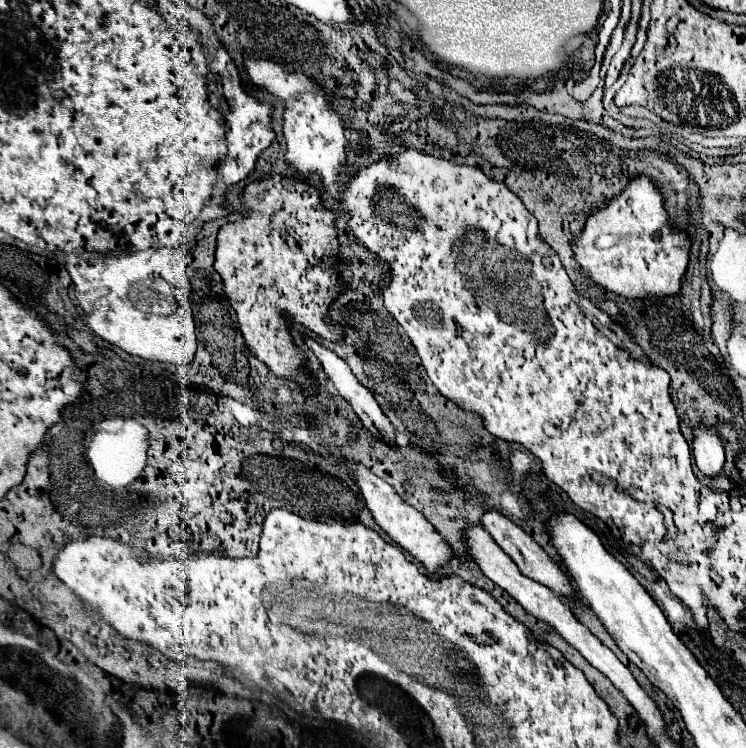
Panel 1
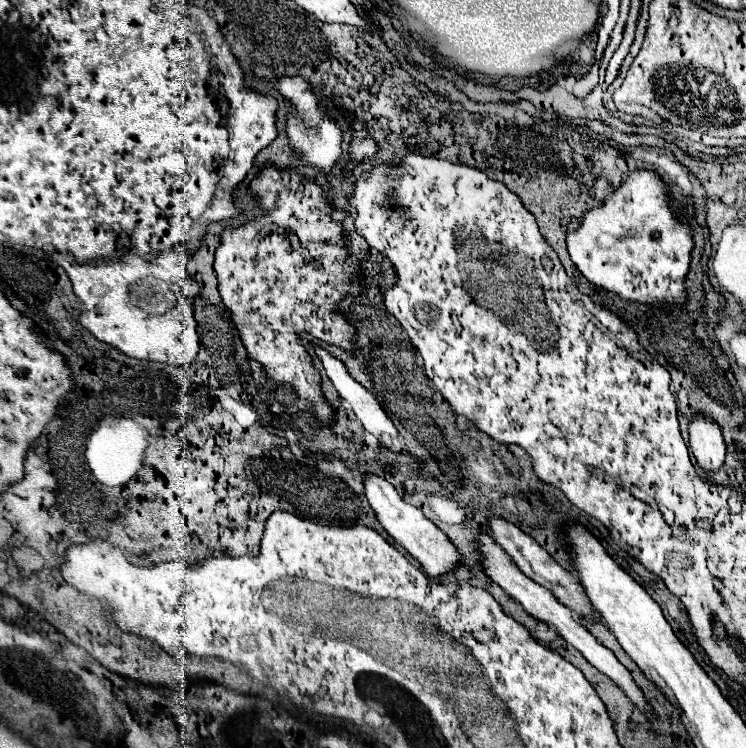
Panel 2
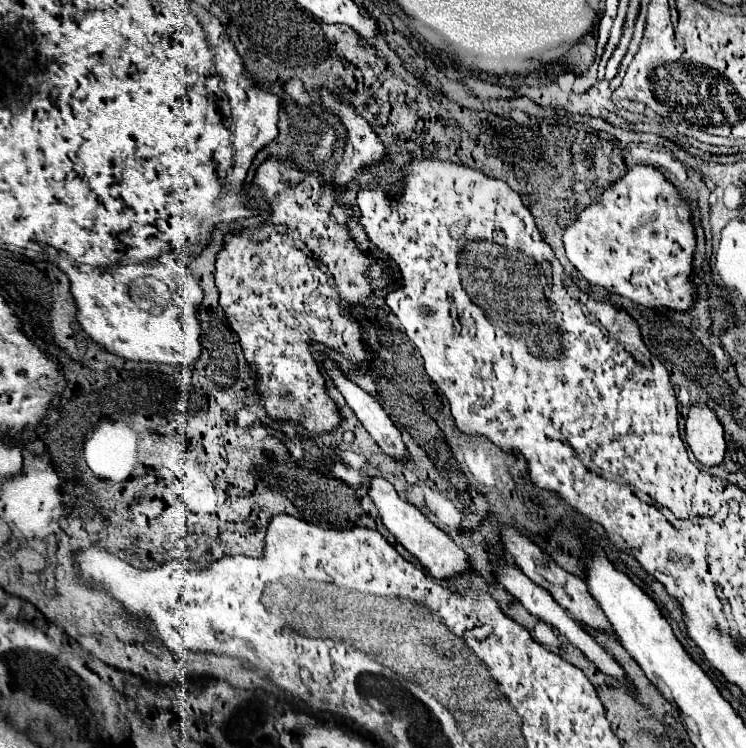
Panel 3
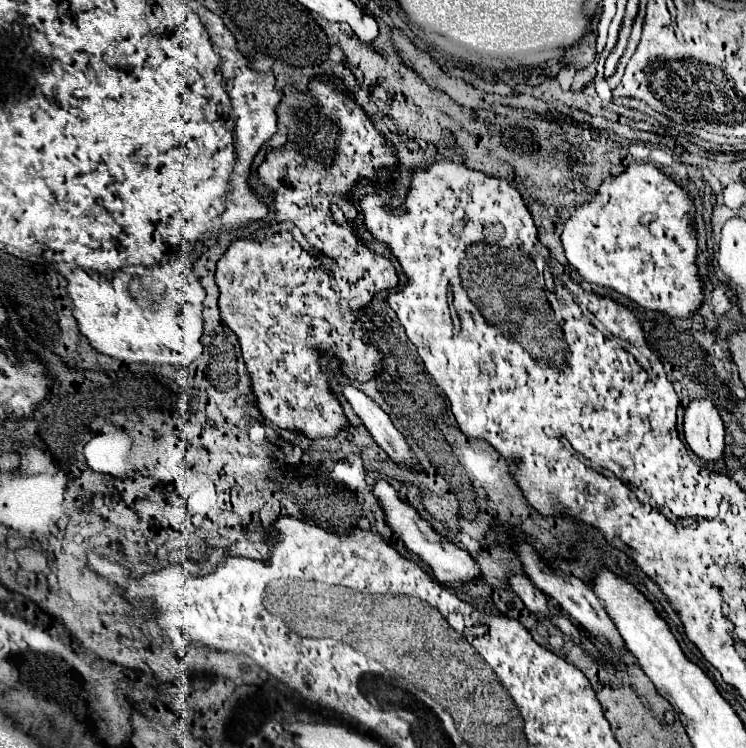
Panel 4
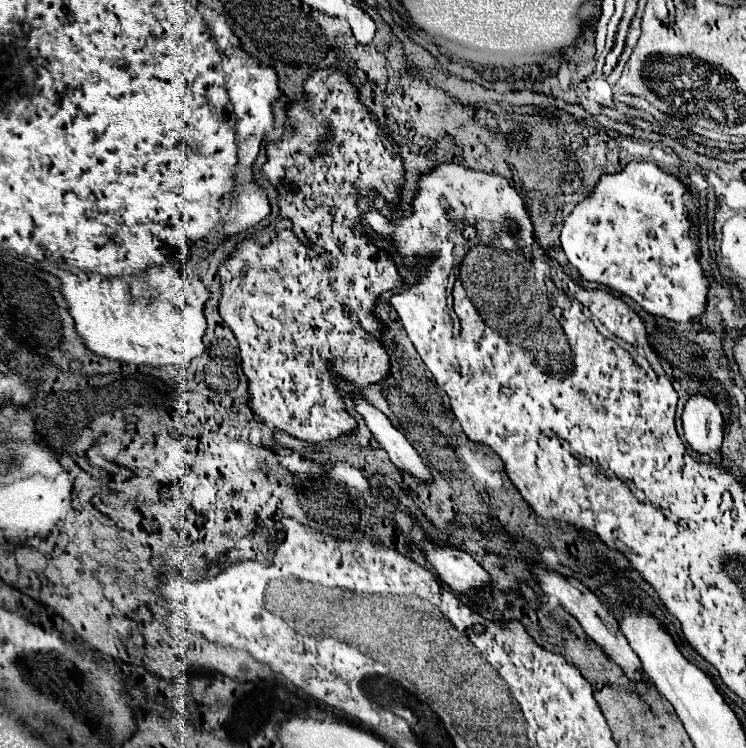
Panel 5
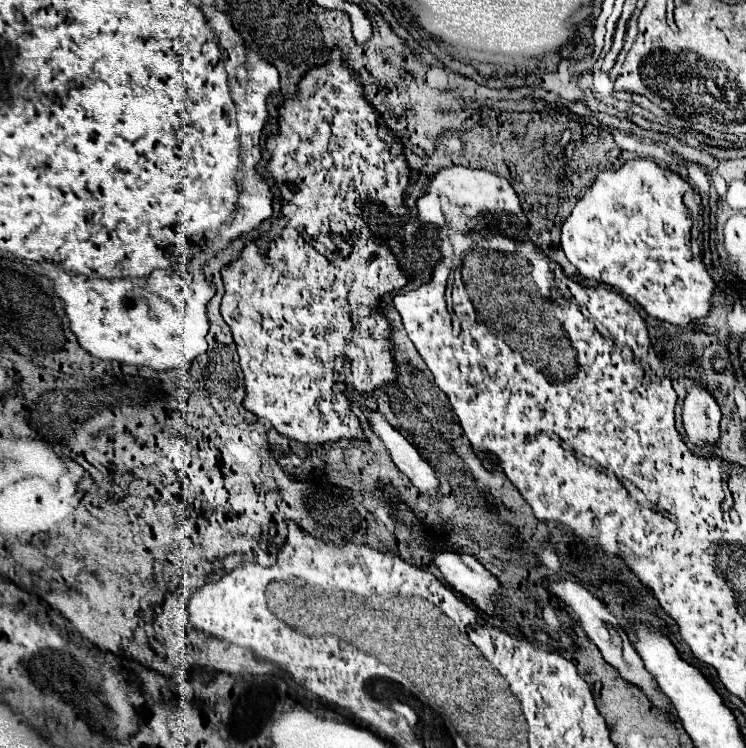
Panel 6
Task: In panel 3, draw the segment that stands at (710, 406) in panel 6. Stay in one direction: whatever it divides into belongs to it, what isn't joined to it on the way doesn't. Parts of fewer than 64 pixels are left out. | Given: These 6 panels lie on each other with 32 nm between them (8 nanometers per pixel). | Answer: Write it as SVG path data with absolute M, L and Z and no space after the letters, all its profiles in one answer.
M692 404L686 416L686 442L704 466L718 466L724 460L724 428L708 404Z

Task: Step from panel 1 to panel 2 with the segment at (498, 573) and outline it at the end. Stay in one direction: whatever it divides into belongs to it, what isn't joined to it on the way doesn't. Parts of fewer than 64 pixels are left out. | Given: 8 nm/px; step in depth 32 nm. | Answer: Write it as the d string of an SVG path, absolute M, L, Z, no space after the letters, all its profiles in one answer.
M482 534L478 540L480 540L480 552L482 552L482 562L484 562L486 574L488 574L488 578L490 578L494 584L498 584L500 588L504 588L512 598L516 598L516 600L526 608L528 614L532 614L534 618L538 618L538 620L546 622L548 626L552 626L568 644L572 644L574 648L578 648L578 650L584 654L584 658L586 658L594 668L598 668L598 670L600 670L602 674L606 674L608 678L612 678L616 684L622 684L622 690L626 692L626 696L630 696L630 700L642 700L642 692L638 692L638 686L634 684L634 680L630 680L630 672L616 660L616 656L614 656L606 646L602 646L580 622L576 622L574 614L572 614L566 606L562 606L562 604L554 598L554 594L552 594L550 590L546 590L544 586L540 586L540 584L536 584L534 580L530 580L528 576L524 576L524 574L520 572L520 568L510 560L510 556L508 556L488 534Z

